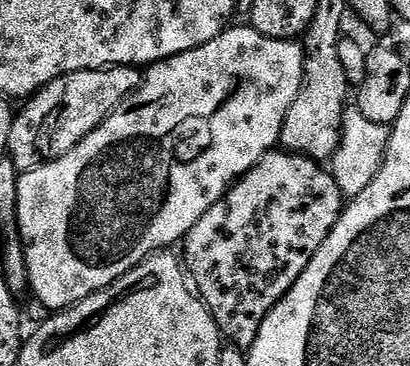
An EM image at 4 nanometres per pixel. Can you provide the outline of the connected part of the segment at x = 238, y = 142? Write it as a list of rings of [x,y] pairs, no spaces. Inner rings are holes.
[[[226,28],[224,33],[211,39],[203,47],[195,47],[186,53],[159,61],[144,70],[141,86],[130,93],[118,109],[110,113],[108,119],[99,127],[95,127],[81,142],[61,157],[55,157],[34,169],[24,170],[19,176],[17,192],[17,230],[21,232],[21,242],[25,248],[27,271],[29,272],[29,289],[49,311],[68,309],[70,305],[87,299],[92,293],[98,293],[112,281],[118,281],[127,271],[141,264],[146,257],[152,257],[158,251],[168,250],[173,244],[184,242],[186,235],[203,219],[203,215],[226,191],[249,171],[263,155],[270,152],[281,140],[281,128],[285,122],[291,103],[299,95],[301,86],[305,84],[305,50],[296,40],[284,41],[263,35],[257,29]]]

